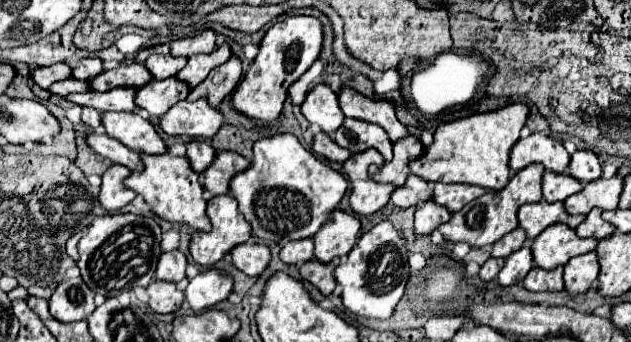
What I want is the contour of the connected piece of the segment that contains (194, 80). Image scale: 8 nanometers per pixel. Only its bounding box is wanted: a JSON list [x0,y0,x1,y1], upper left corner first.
[176,42,232,88]

